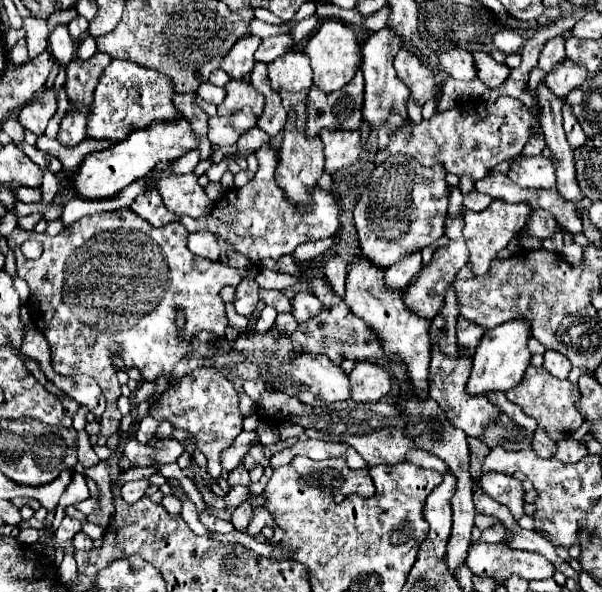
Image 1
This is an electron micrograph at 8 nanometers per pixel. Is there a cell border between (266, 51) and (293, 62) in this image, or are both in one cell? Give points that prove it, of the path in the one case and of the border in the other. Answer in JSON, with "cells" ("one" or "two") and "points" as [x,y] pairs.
{"cells":"two","points":[[268,64],[272,61],[275,61],[276,59],[279,59],[281,56],[286,55],[288,51],[294,49]]}

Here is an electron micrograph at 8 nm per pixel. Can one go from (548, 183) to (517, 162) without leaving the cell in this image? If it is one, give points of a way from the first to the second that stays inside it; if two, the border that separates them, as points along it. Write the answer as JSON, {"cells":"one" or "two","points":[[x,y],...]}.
{"cells":"one","points":[[533,173]]}

